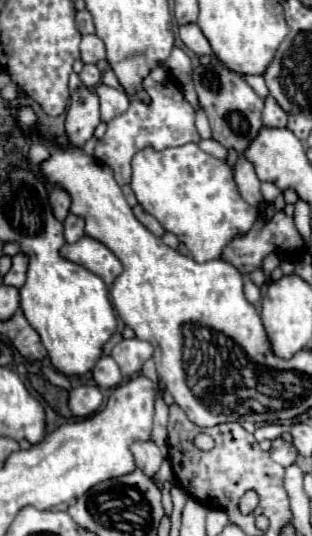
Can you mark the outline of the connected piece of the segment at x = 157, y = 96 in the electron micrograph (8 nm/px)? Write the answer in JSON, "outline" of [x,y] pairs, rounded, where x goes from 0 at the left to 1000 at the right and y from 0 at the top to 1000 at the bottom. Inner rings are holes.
{"outline":[[[503,127],[465,146],[465,168],[484,179],[484,194],[465,194],[452,187],[420,187],[420,198],[401,213],[362,220],[362,228],[343,231],[337,254],[304,272],[304,291],[356,310],[369,336],[381,347],[401,347],[420,340],[420,295],[458,280],[529,280],[554,272],[587,272],[599,265],[638,265],[638,250],[625,239],[625,209],[612,194],[593,187],[580,164],[554,149],[554,142],[529,127]]]}

